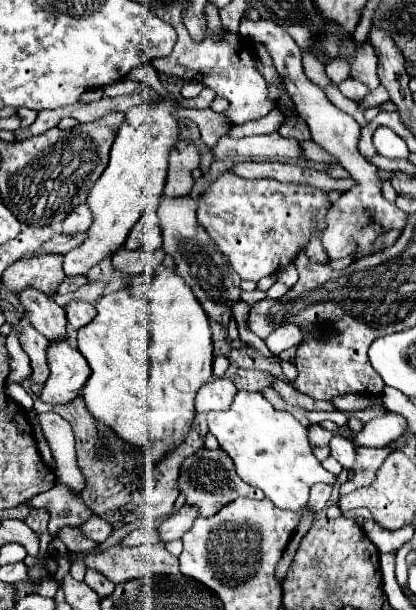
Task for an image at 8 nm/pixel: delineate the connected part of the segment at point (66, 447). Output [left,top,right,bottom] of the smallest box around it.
[36,412,84,496]

